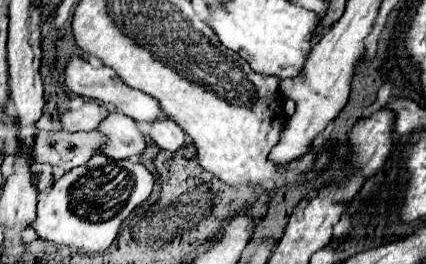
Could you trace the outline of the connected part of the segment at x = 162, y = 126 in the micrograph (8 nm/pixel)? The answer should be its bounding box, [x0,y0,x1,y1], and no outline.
[148,119,186,151]

